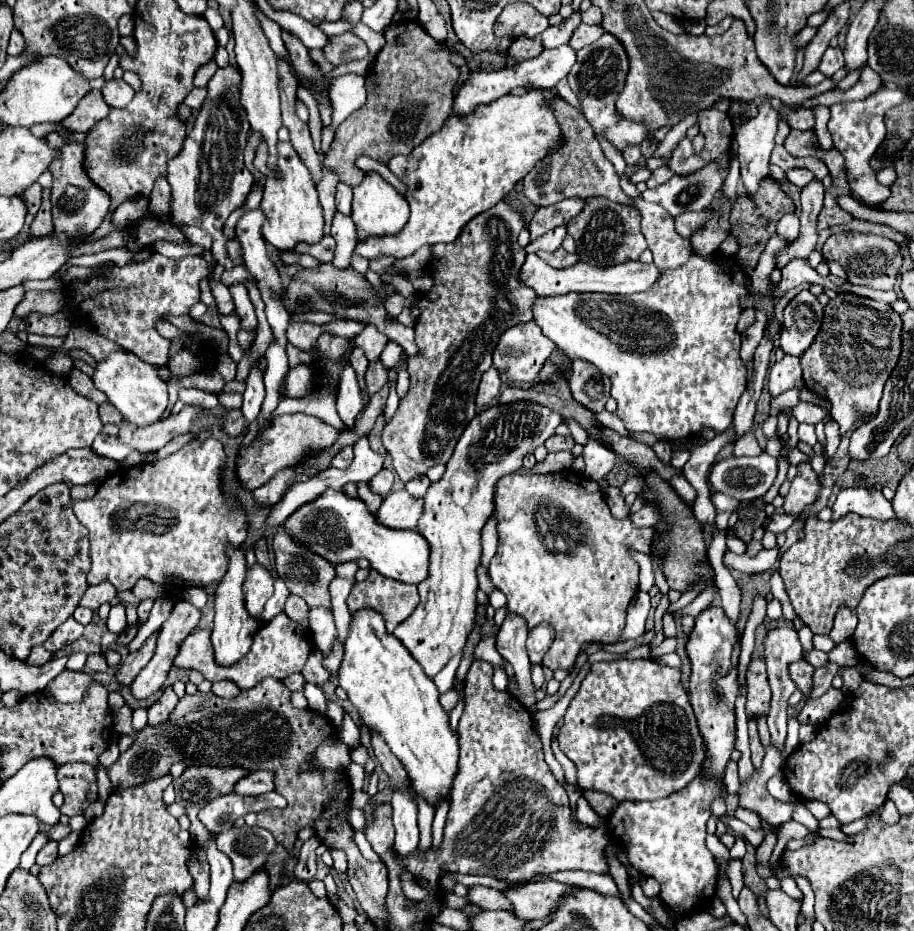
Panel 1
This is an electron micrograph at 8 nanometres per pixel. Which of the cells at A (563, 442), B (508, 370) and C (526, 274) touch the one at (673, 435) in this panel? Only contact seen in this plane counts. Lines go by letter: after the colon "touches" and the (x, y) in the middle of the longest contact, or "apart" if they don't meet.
A: apart
B: touches (543, 333)
C: touches (604, 293)

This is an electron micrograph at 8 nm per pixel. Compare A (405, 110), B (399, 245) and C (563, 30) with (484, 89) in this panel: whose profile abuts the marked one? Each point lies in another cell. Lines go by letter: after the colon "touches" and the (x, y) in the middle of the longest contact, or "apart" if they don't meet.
A: touches (452, 103)
B: touches (480, 105)
C: touches (555, 47)

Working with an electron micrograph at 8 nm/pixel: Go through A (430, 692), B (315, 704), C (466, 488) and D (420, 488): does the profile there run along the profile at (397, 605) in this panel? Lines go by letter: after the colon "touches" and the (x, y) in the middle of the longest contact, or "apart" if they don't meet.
A: touches (378, 613)
B: apart
C: touches (412, 610)
D: apart

